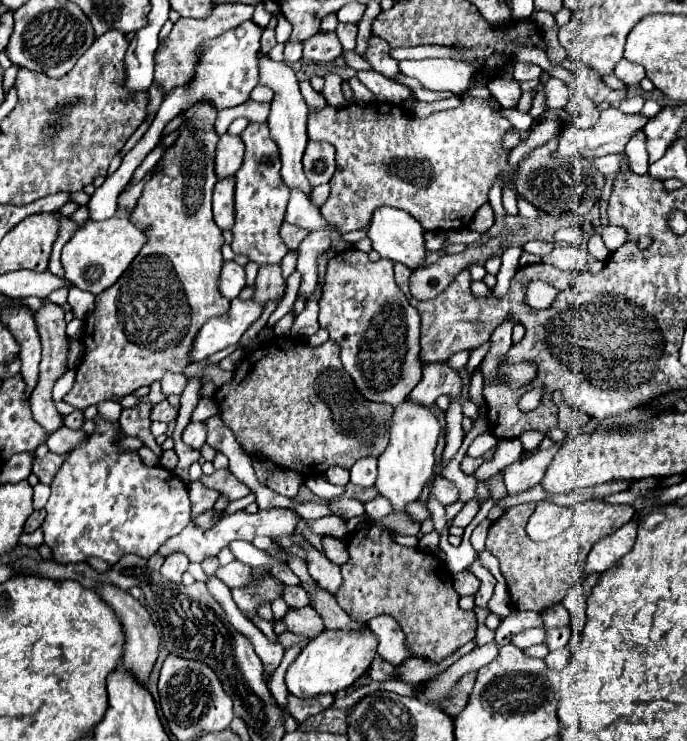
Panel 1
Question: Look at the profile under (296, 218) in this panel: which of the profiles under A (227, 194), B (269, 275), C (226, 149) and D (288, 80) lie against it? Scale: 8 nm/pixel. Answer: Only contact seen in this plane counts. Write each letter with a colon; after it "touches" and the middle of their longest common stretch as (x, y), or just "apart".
A: apart
B: apart
C: apart
D: touches (302, 192)

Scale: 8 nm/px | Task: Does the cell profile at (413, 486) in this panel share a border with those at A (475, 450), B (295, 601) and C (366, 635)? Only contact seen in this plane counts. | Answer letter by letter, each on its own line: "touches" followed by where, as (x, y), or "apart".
A: apart
B: apart
C: apart

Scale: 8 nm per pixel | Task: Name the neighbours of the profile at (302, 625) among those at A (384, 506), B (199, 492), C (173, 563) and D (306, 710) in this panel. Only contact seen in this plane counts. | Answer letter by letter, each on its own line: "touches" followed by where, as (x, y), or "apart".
A: apart
B: apart
C: apart
D: apart

